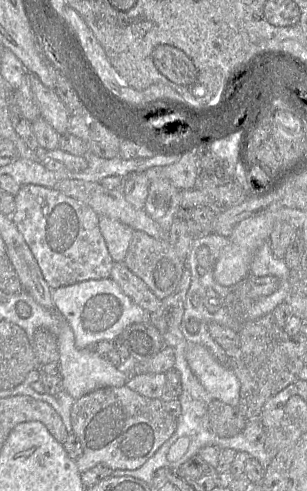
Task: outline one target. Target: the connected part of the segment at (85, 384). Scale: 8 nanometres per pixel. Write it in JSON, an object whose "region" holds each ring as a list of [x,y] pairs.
{"region":[[[63,316],[62,328],[58,335],[58,352],[64,391],[74,400],[101,388],[125,386],[130,376],[135,376],[125,374],[101,359],[95,351],[95,346],[93,349],[77,348],[74,334]]]}

